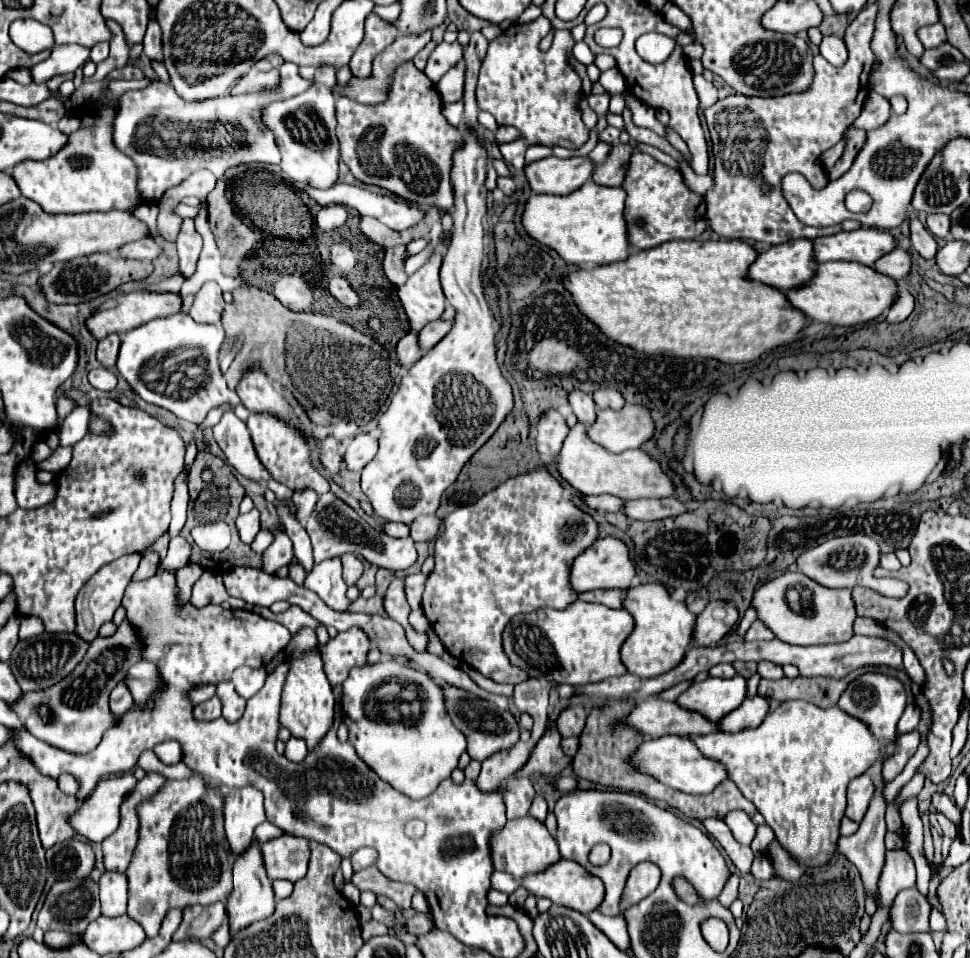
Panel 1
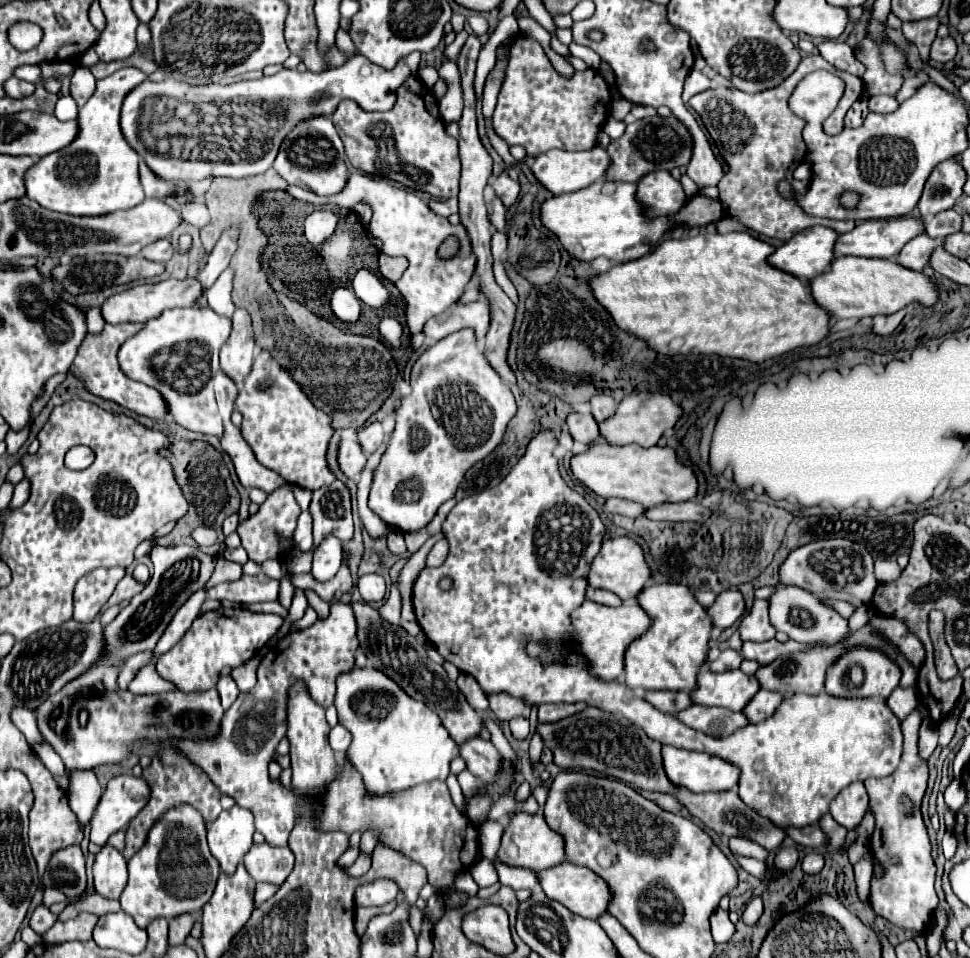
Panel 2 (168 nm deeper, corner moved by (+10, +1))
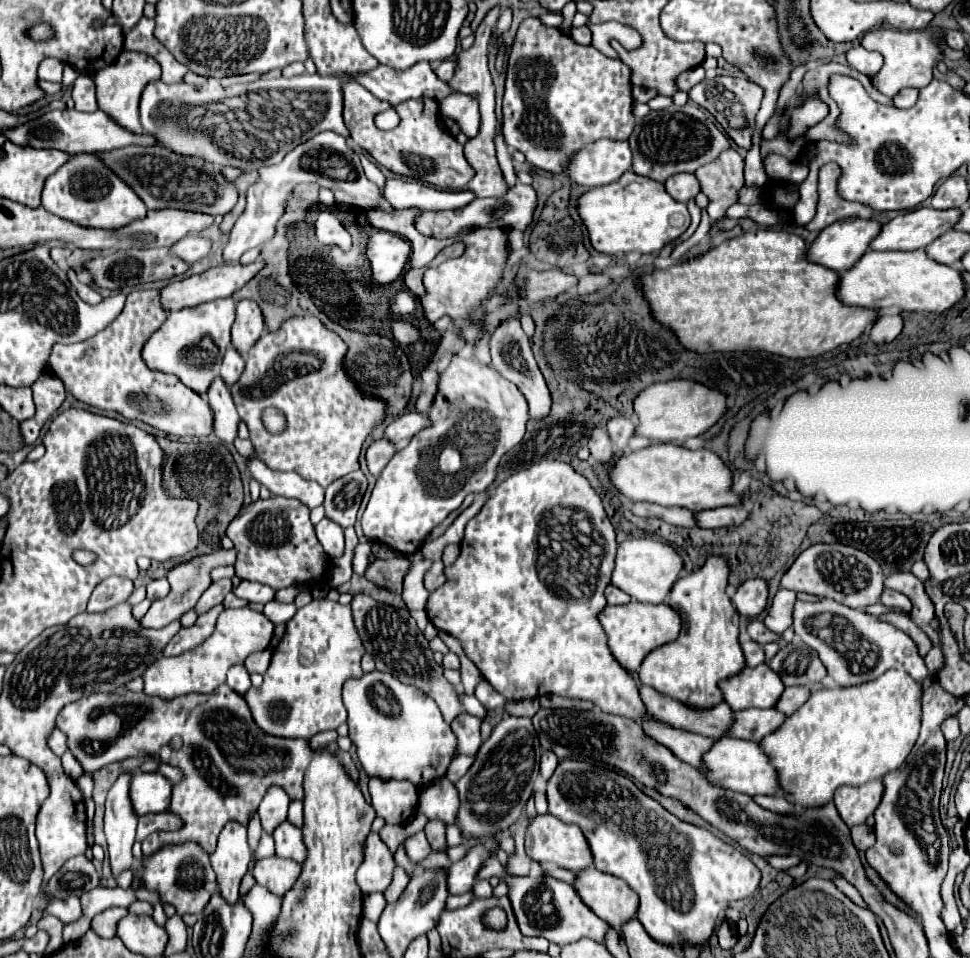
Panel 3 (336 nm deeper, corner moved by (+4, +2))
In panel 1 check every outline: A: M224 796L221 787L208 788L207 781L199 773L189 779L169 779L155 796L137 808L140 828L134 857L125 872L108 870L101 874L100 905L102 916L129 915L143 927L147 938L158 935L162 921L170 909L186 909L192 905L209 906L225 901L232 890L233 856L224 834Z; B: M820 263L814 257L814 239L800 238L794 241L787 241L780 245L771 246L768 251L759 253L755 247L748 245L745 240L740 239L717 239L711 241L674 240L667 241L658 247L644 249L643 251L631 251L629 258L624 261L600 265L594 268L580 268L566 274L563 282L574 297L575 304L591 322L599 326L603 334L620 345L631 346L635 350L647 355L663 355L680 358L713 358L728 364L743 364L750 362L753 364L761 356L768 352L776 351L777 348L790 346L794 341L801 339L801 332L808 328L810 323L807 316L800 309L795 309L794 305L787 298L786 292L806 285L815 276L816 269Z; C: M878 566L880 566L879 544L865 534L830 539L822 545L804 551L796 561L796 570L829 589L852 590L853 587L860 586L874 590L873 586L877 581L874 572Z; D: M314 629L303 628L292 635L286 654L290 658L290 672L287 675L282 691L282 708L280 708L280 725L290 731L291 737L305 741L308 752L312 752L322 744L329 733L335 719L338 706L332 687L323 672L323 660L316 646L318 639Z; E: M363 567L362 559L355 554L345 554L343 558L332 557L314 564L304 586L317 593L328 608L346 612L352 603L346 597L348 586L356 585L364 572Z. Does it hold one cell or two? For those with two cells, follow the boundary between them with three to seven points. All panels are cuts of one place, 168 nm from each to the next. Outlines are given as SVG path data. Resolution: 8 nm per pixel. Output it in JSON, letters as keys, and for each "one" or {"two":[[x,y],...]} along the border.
{"A":{"two":[[125,872],[127,878],[127,913]]},"B":{"two":[[760,253],[750,265],[747,274],[755,280],[771,284],[786,291]]},"C":"one","D":"one","E":{"two":[[343,558],[342,575],[344,582],[348,585]]}}

